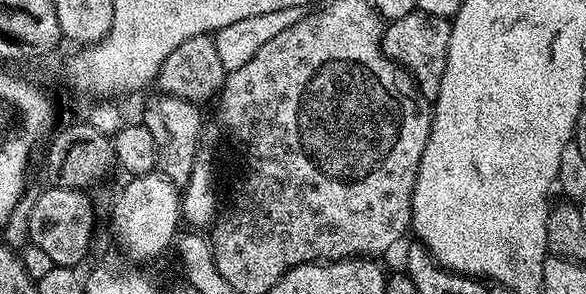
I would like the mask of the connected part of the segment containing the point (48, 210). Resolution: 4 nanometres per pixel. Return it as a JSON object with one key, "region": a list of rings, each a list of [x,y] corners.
{"region":[[[48,186],[38,193],[30,215],[29,243],[42,248],[50,256],[53,266],[79,267],[79,262],[92,246],[92,233],[96,230],[96,214],[92,202],[83,189],[71,190],[65,186]]]}

